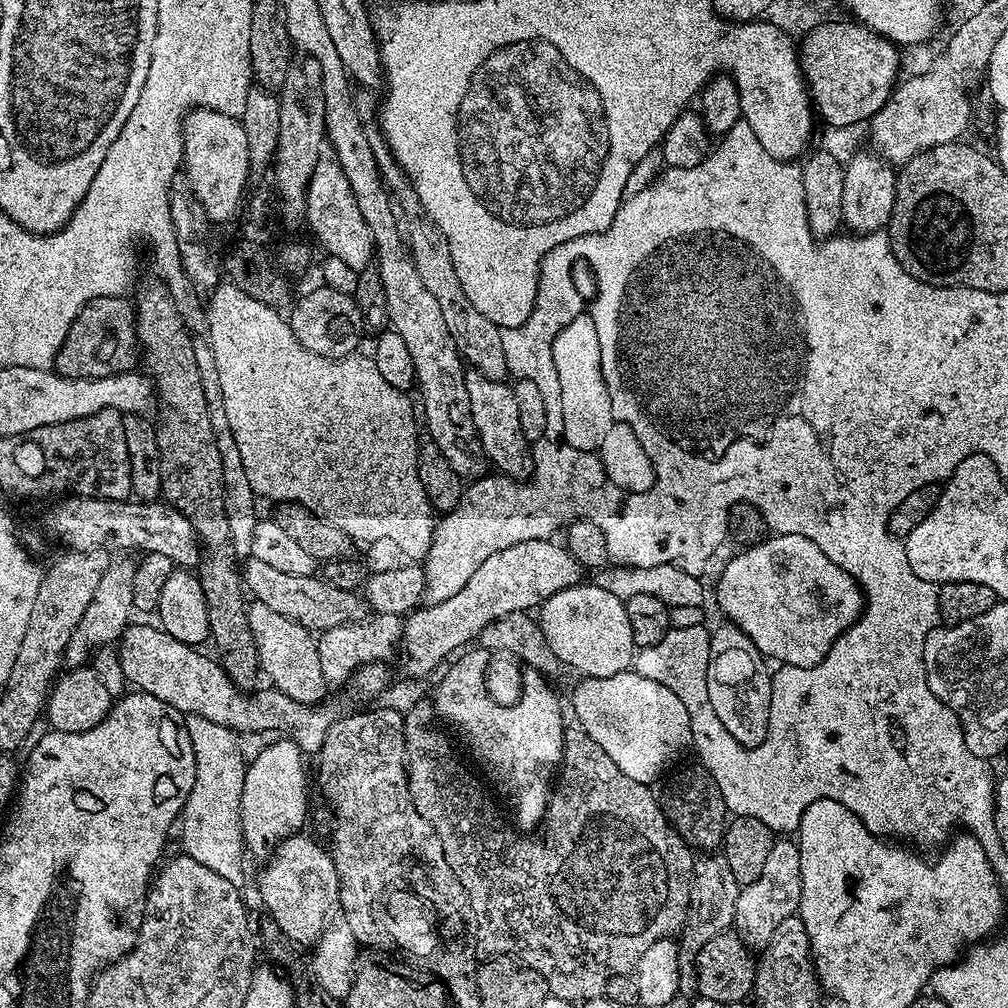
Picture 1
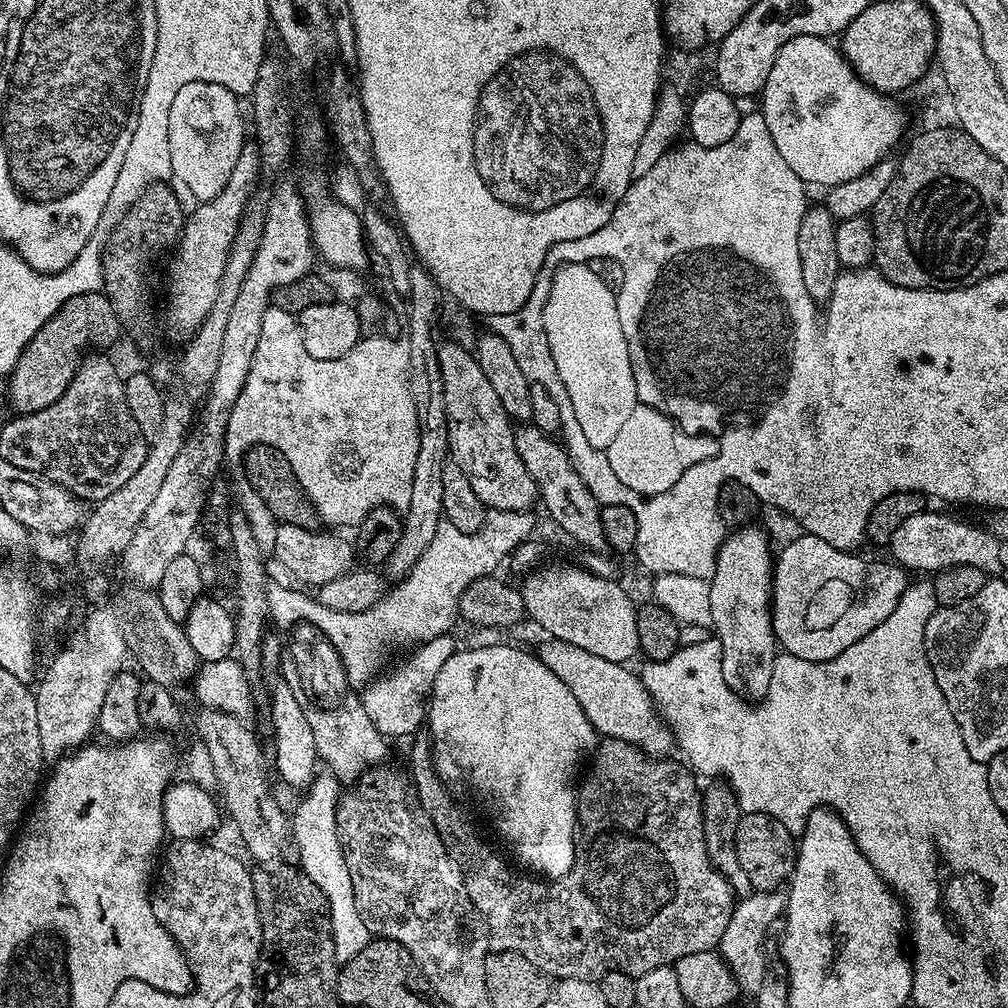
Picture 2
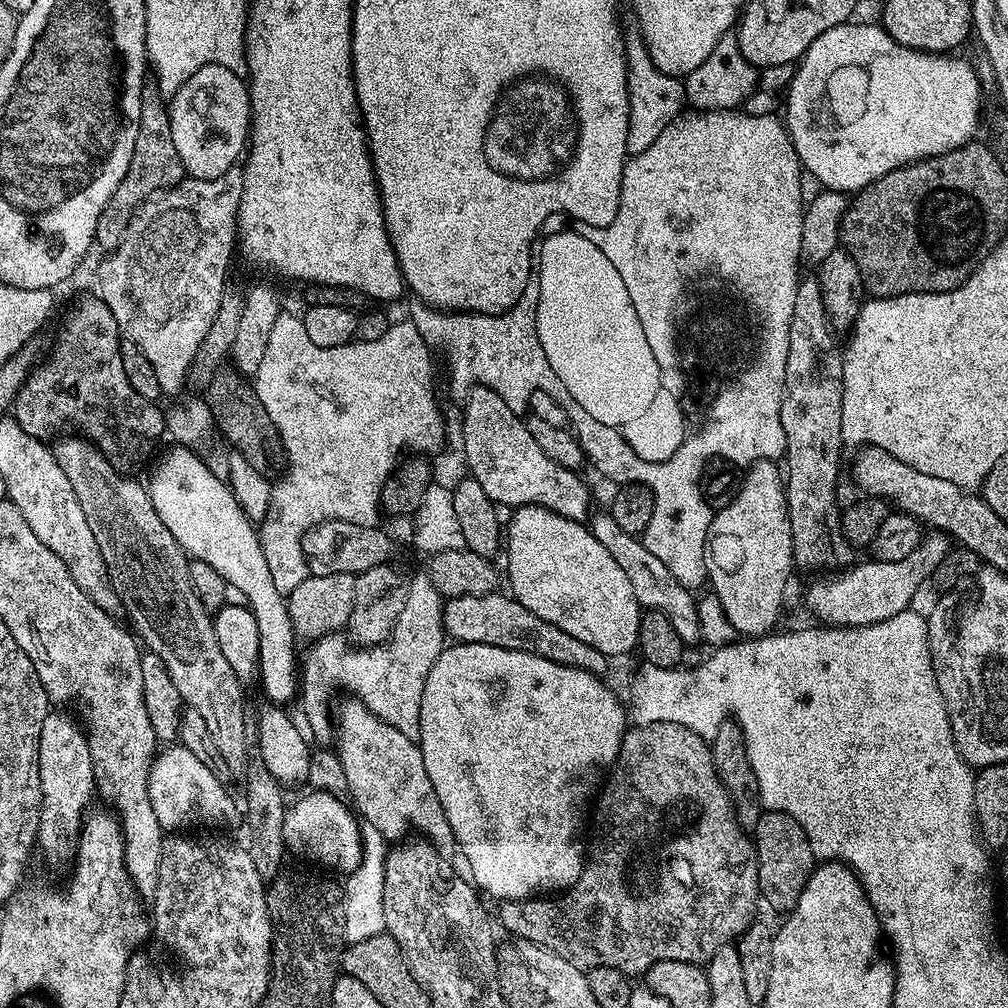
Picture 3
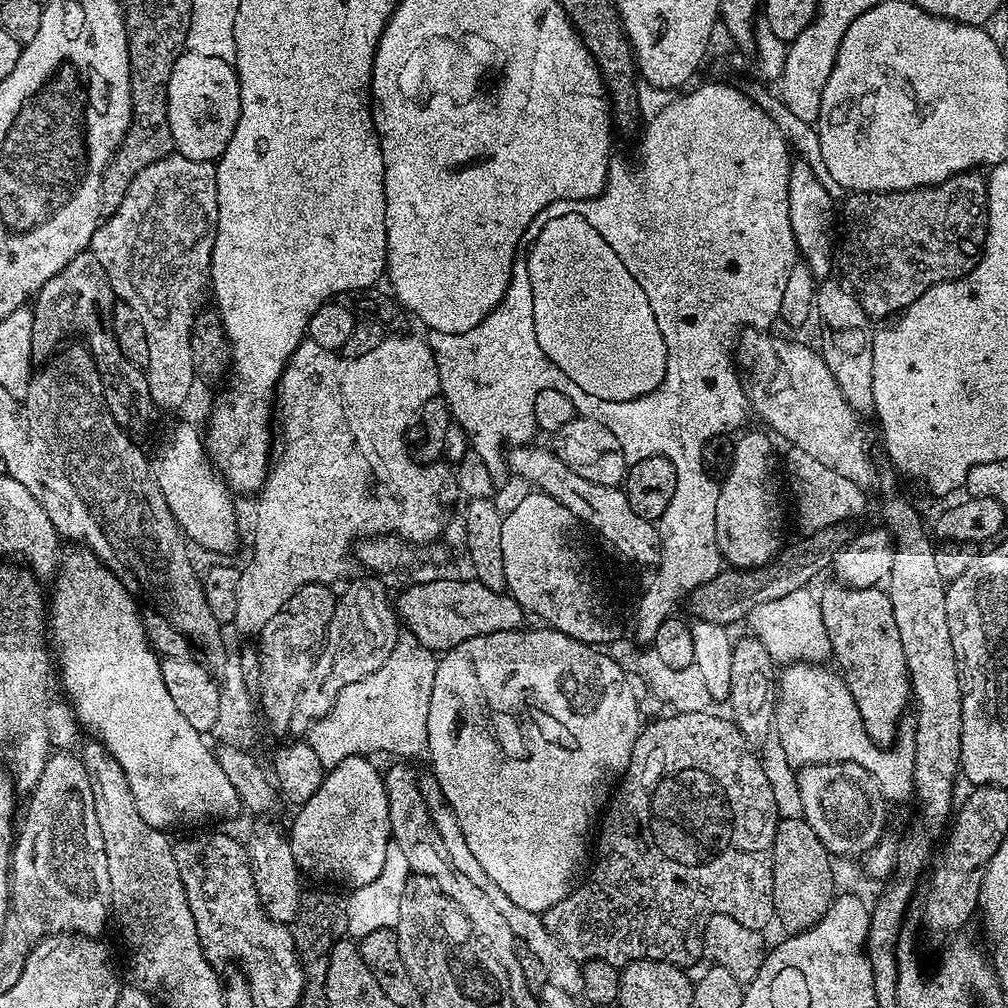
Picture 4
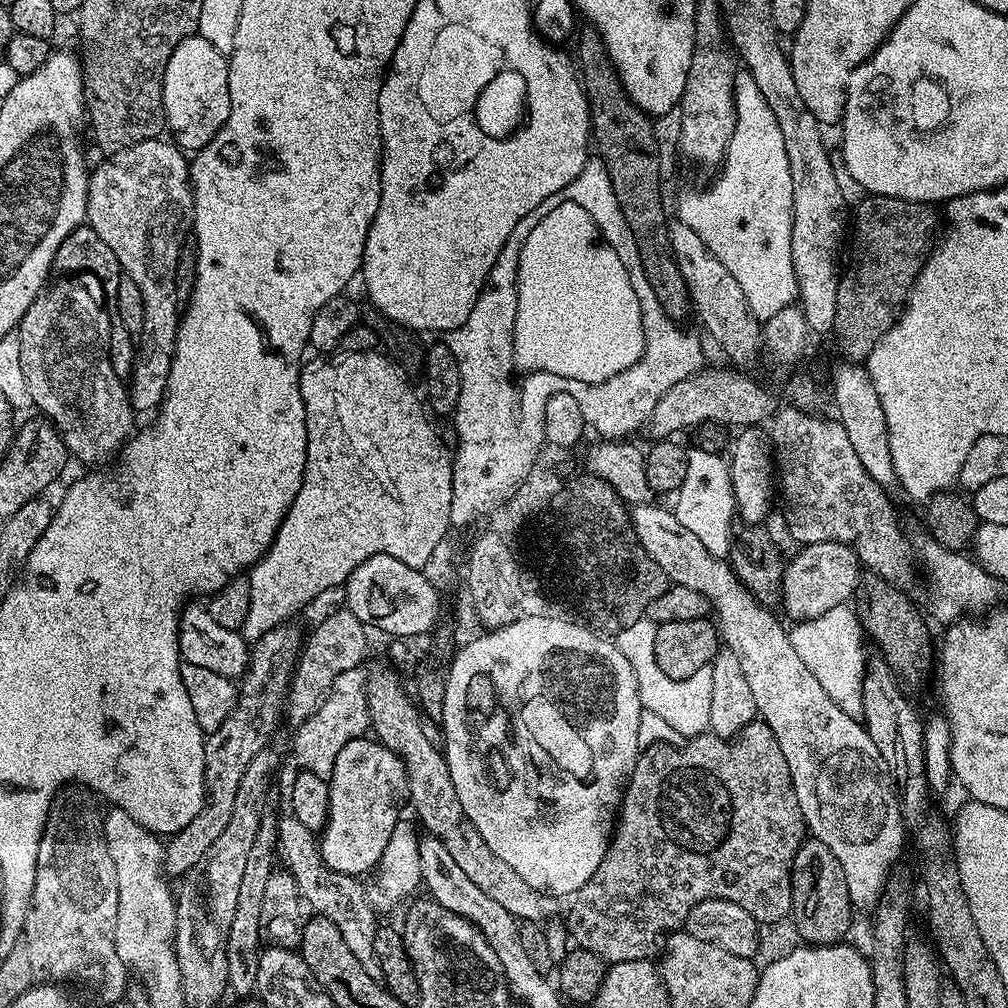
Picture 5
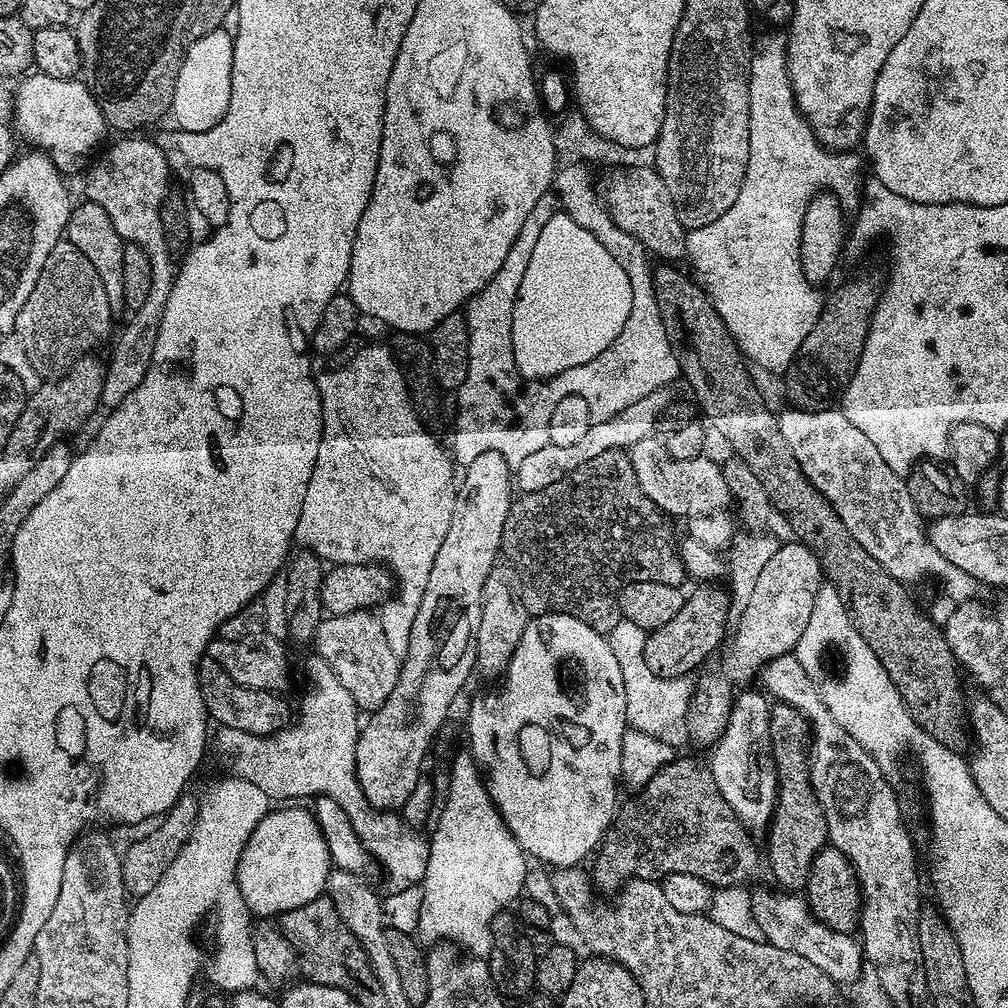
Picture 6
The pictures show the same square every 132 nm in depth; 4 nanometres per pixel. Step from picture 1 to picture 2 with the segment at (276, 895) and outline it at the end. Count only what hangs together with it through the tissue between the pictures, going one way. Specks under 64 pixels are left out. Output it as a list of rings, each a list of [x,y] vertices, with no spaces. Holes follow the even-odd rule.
[[[205,707],[196,716],[196,732],[201,743],[210,750],[210,762],[214,762],[214,776],[223,811],[236,823],[240,840],[248,847],[256,862],[276,862],[284,852],[284,843],[290,840],[290,820],[272,797],[268,776],[264,773],[264,752],[254,733],[245,721],[225,712]]]

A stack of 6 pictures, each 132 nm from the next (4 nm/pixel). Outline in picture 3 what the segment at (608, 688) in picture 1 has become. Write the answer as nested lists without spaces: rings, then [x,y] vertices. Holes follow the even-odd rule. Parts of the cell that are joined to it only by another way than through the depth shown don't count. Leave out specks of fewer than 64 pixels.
[[[503,592],[486,595],[462,595],[451,597],[444,605],[445,633],[459,643],[494,644],[502,649],[520,649],[538,654],[562,665],[572,665],[596,675],[603,675],[608,658],[586,642],[571,637],[566,631],[522,606],[515,597]]]

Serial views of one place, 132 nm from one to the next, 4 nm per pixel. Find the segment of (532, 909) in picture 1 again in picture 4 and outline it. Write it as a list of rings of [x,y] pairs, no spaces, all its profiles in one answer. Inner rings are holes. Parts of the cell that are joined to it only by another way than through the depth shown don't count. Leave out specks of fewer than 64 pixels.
[[[705,710],[702,712],[676,712],[675,714],[668,714],[672,716],[664,716],[661,720],[656,720],[653,724],[645,723],[641,727],[638,738],[634,742],[634,750],[630,754],[630,762],[628,763],[628,769],[620,777],[603,813],[602,819],[598,824],[598,835],[594,840],[594,859],[591,861],[590,867],[587,869],[586,875],[573,887],[566,898],[562,898],[562,902],[558,902],[552,908],[547,908],[542,913],[544,918],[544,928],[552,935],[553,940],[563,946],[566,950],[566,954],[570,954],[577,960],[577,962],[583,962],[586,960],[605,960],[611,964],[617,966],[623,966],[626,964],[632,964],[635,960],[661,960],[667,964],[676,964],[679,968],[685,970],[691,969],[691,964],[696,964],[702,957],[702,925],[707,917],[714,914],[730,914],[730,918],[734,918],[734,922],[742,922],[742,926],[750,926],[750,930],[754,930],[758,933],[765,931],[764,927],[768,923],[773,923],[776,911],[774,910],[774,874],[772,873],[772,847],[774,846],[774,834],[776,833],[776,822],[778,819],[778,813],[776,813],[776,796],[772,793],[772,788],[768,785],[768,780],[764,776],[760,776],[760,764],[752,757],[753,749],[750,747],[748,740],[742,735],[738,726],[732,723],[731,719],[715,716],[712,710]]]

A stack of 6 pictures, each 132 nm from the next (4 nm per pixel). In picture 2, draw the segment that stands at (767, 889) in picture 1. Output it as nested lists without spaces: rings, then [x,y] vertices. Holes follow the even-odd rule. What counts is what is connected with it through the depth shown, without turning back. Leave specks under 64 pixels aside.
[[[783,891],[758,892],[743,897],[733,907],[730,922],[726,922],[726,934],[722,934],[718,945],[720,957],[734,974],[741,993],[755,994],[765,987],[764,975],[768,972],[768,960],[764,957],[764,944],[769,943],[770,922],[781,919],[788,907],[788,898]]]

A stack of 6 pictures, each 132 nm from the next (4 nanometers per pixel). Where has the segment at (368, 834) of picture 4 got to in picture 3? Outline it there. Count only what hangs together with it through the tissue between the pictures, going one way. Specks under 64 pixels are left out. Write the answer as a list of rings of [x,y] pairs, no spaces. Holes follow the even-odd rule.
[[[319,790],[307,794],[309,796],[302,797],[293,808],[291,805],[285,811],[282,822],[285,849],[304,860],[313,860],[316,864],[337,868],[343,874],[351,874],[364,858],[362,824],[357,813],[347,803],[344,805],[339,795]]]

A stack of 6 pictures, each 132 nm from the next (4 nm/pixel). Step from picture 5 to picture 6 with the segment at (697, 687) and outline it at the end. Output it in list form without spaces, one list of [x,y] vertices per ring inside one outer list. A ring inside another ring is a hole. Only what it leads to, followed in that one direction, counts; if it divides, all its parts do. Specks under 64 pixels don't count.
[[[620,619],[618,626],[606,634],[610,650],[614,650],[614,658],[622,669],[622,680],[626,682],[626,714],[628,723],[633,728],[642,730],[642,734],[650,734],[662,742],[673,746],[689,743],[690,709],[694,699],[694,684],[691,679],[671,680],[662,678],[646,666],[646,638],[648,633],[642,626],[634,626],[634,622]]]

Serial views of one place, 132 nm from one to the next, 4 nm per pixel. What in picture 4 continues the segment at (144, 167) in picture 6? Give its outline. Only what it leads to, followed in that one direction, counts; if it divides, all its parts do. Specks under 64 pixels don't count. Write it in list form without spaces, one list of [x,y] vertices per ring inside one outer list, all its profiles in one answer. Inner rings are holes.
[[[173,154],[162,158],[158,162],[150,162],[130,182],[130,190],[126,190],[126,198],[122,198],[122,206],[114,210],[110,217],[101,219],[97,224],[90,251],[102,262],[102,270],[106,270],[106,278],[110,278],[110,286],[113,290],[118,290],[119,295],[129,304],[136,305],[142,326],[146,326],[146,347],[150,349],[150,362],[146,369],[148,385],[150,386],[150,398],[154,398],[157,409],[180,408],[188,400],[188,395],[192,392],[192,383],[197,383],[198,377],[194,370],[194,362],[190,358],[190,334],[192,333],[192,320],[196,317],[198,305],[192,299],[196,296],[196,288],[207,289],[210,284],[212,274],[212,251],[214,250],[214,238],[216,237],[216,227],[218,226],[218,190],[216,189],[216,166],[213,161],[203,160],[194,162],[190,158],[179,154]]]

